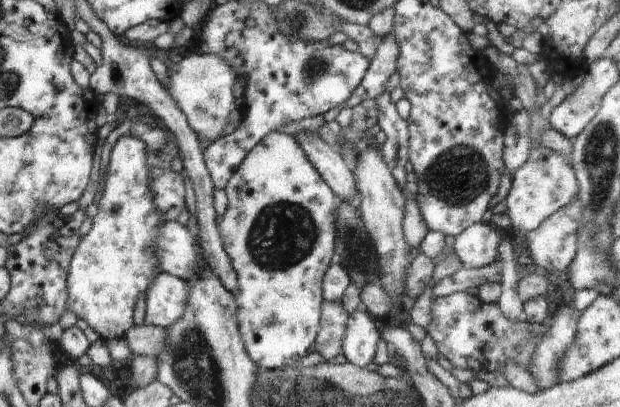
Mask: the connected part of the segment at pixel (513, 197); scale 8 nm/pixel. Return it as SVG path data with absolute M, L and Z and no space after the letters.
M543 145L532 148L523 166L513 172L512 188L505 198L508 208L506 212L512 222L510 233L535 230L554 212L568 206L578 192L576 174L564 156L552 152Z

